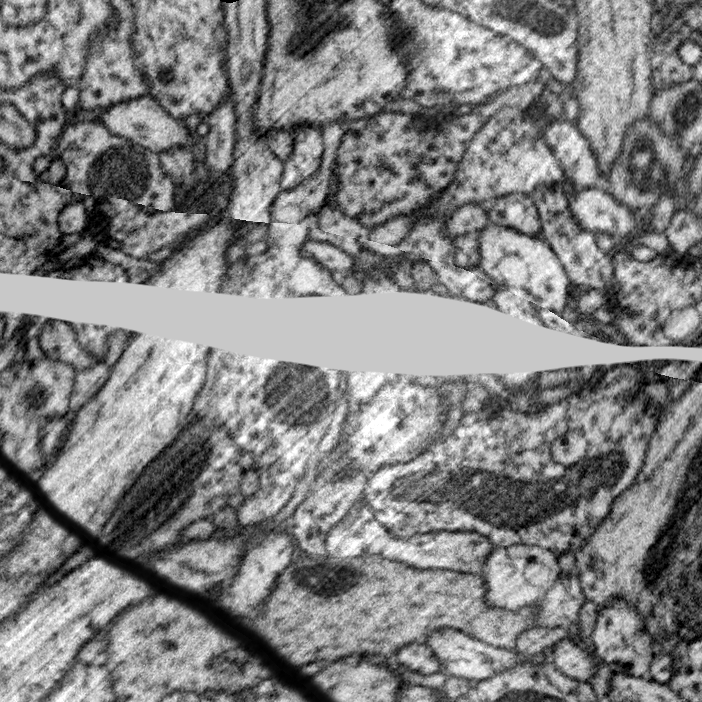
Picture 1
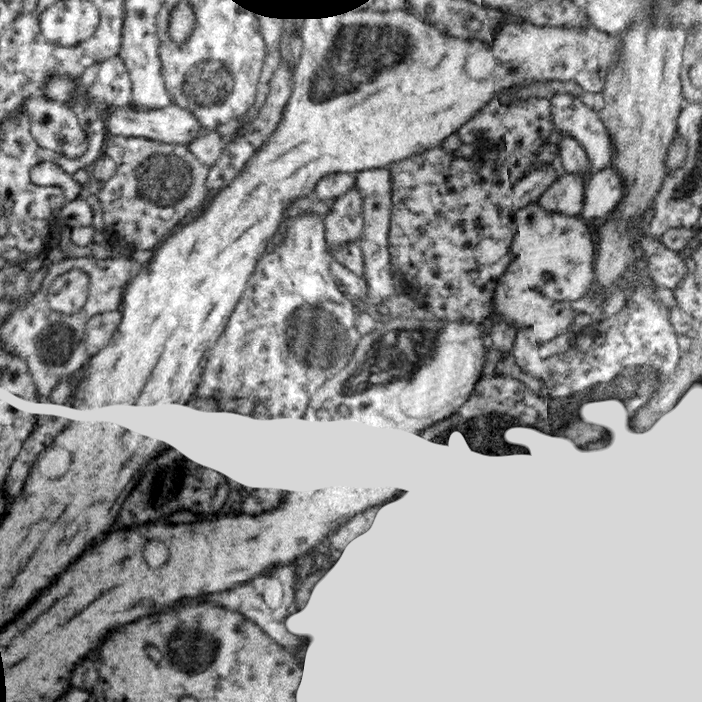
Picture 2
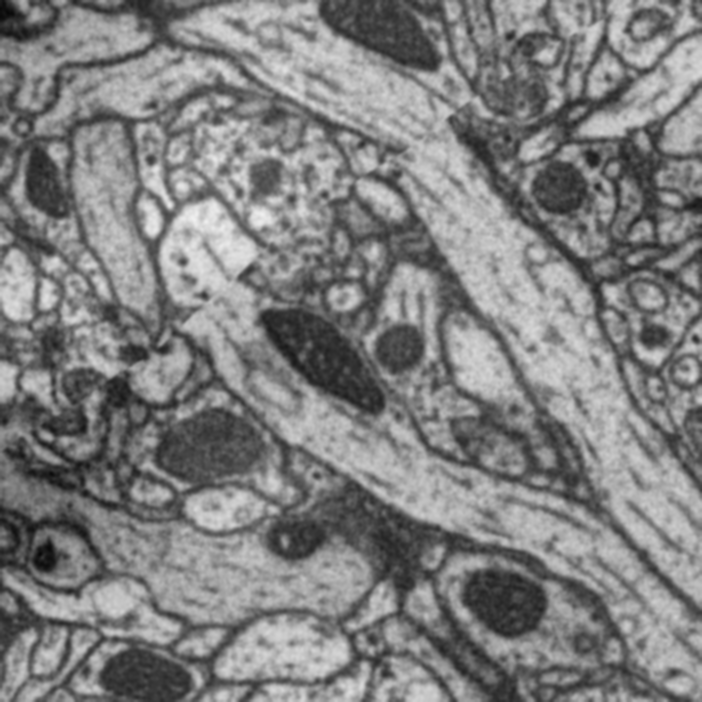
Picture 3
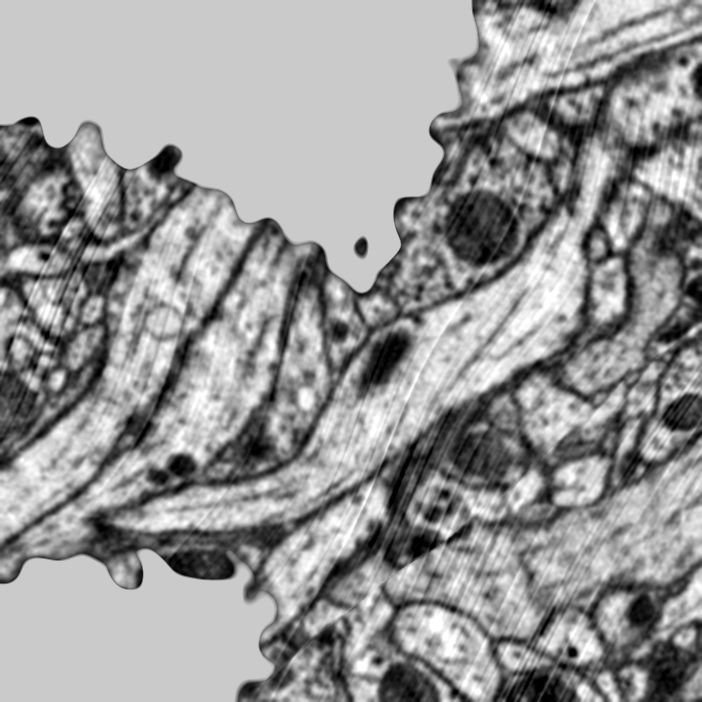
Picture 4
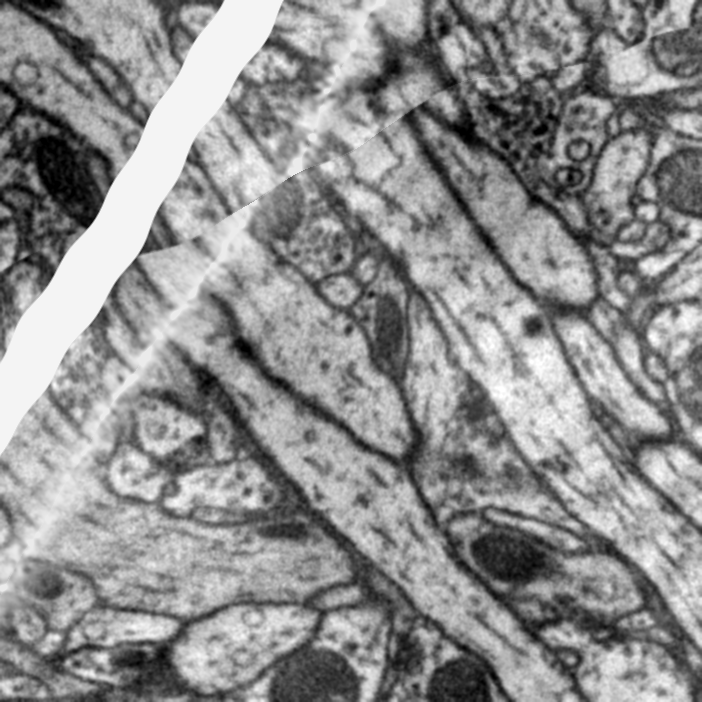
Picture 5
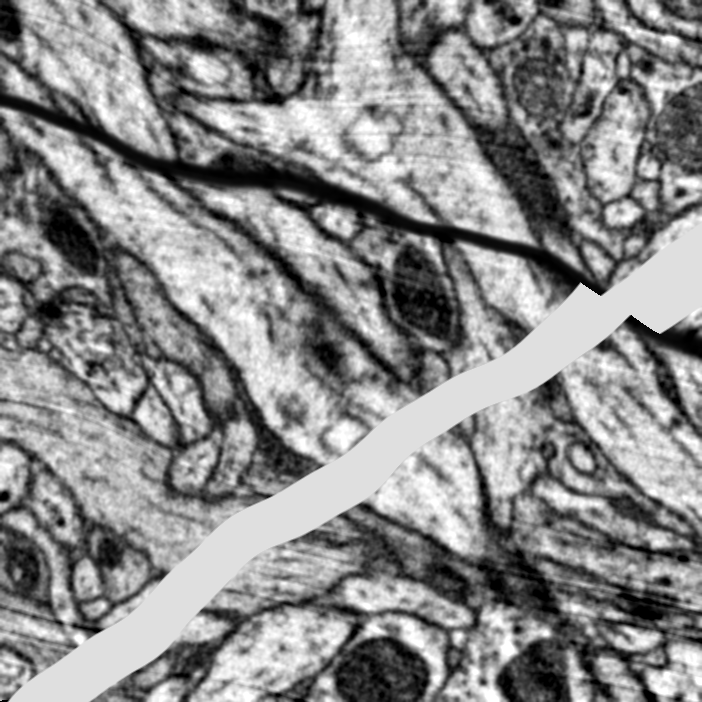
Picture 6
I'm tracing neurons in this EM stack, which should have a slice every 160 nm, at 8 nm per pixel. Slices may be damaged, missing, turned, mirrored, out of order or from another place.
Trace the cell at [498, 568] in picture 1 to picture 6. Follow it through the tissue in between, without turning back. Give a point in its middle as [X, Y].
[152, 416]

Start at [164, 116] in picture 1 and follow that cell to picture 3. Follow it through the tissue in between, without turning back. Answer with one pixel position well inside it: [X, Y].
[651, 96]

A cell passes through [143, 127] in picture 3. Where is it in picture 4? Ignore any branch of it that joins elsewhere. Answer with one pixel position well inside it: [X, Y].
[621, 222]

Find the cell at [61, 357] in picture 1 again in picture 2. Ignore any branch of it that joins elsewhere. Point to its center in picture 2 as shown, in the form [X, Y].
[69, 292]

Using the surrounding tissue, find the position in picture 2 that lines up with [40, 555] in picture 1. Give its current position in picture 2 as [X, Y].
[33, 556]

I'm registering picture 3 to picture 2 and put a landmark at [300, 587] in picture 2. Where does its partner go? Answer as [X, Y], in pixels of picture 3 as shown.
[396, 536]

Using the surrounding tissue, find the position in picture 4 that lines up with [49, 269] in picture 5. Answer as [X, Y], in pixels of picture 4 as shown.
[679, 352]

